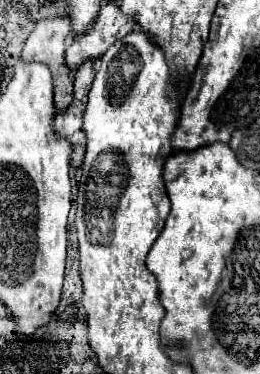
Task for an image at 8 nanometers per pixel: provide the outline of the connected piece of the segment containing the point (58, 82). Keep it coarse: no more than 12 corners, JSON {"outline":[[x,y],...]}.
{"outline":[[68,17],[42,19],[22,59],[44,63],[54,79],[54,107],[72,103],[72,73],[64,61]]}

